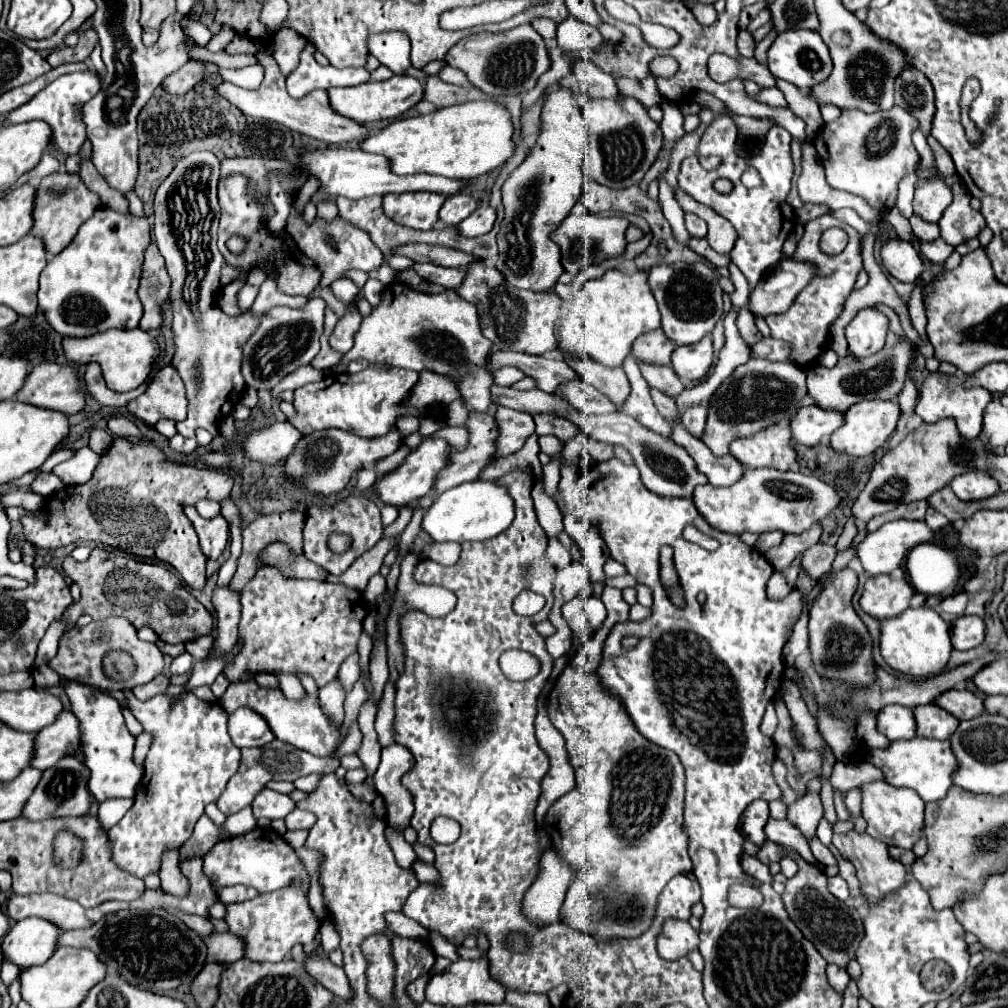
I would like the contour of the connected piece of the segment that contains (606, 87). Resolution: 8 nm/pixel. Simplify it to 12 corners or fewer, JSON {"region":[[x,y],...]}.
{"region":[[577,59],[572,73],[590,97],[618,95],[610,73],[592,59]]}

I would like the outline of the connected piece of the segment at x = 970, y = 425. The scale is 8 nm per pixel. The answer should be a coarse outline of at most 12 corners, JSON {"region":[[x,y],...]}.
{"region":[[930,373],[916,413],[954,419],[962,439],[982,431],[992,395],[964,389],[966,375]]}

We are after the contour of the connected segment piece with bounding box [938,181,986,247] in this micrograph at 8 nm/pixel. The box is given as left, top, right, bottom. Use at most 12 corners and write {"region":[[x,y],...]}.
{"region":[[962,181],[952,185],[954,201],[938,225],[940,237],[956,247],[986,227],[982,213],[970,207]]}

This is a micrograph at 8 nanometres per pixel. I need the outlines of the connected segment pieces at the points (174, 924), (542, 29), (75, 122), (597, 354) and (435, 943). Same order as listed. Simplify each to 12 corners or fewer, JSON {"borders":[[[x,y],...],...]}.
{"borders":[[[118,911],[84,947],[146,991],[192,985],[206,943],[166,911]],[[534,19],[532,27],[544,37],[554,37],[550,19]],[[94,69],[62,75],[6,115],[6,125],[42,119],[52,145],[80,151],[80,107],[100,91]],[[648,271],[588,281],[558,349],[620,367],[660,327]],[[430,933],[430,943],[436,955],[450,961],[460,959],[458,949],[452,943]]]}

